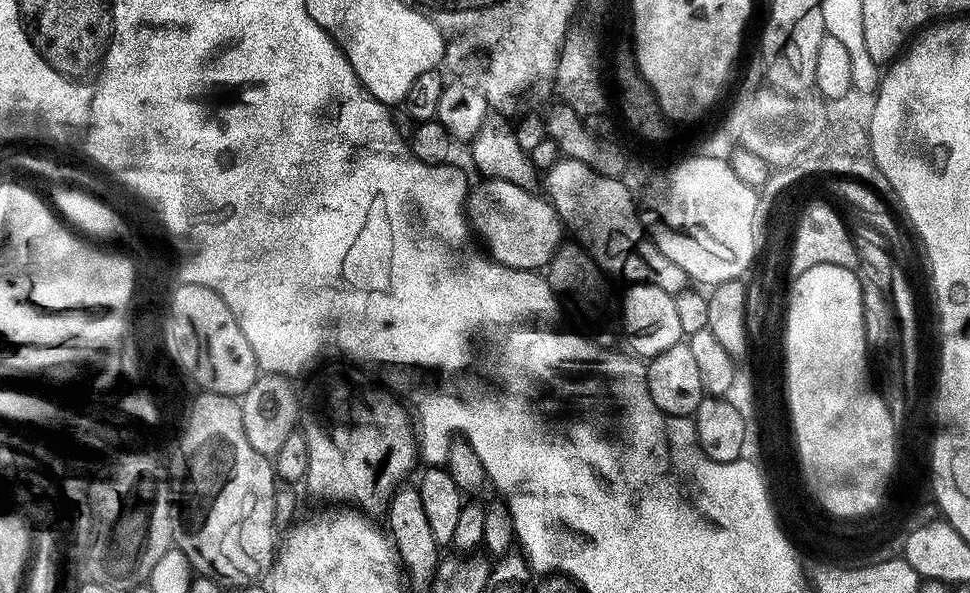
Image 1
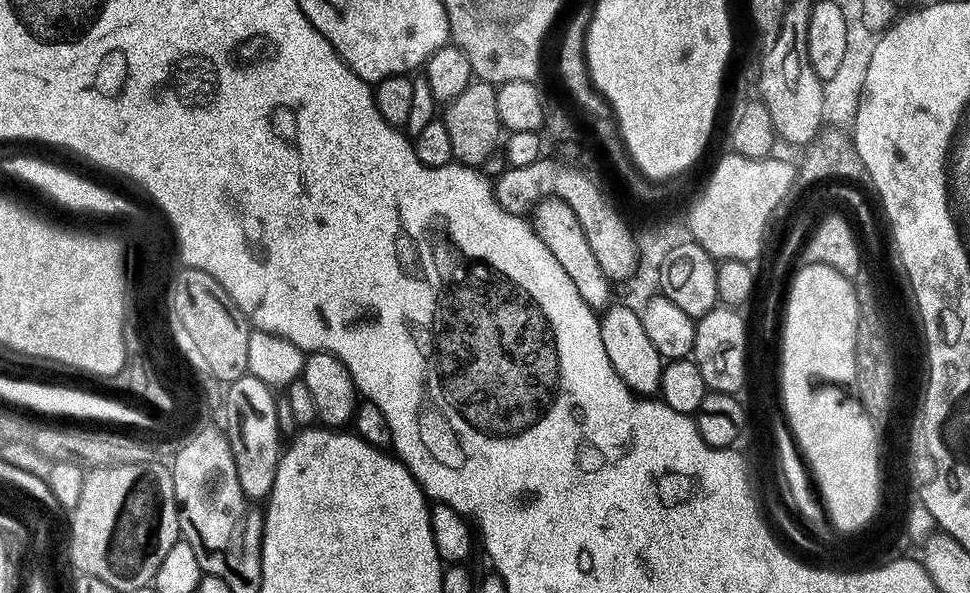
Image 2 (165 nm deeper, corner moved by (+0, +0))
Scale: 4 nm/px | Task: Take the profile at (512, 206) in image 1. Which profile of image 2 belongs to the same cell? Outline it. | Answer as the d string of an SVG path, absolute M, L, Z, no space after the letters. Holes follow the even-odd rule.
M555 198L541 200L531 209L530 223L538 238L546 244L546 250L550 250L550 254L554 254L554 258L558 258L558 266L562 266L562 270L566 270L566 274L570 274L570 282L574 282L574 286L578 286L585 302L593 310L607 308L613 299L613 281L609 280L602 270L602 265L594 255L594 250L590 250L590 238L586 238L586 230L582 230L582 222L578 222L578 214L574 214L571 206L565 200Z

